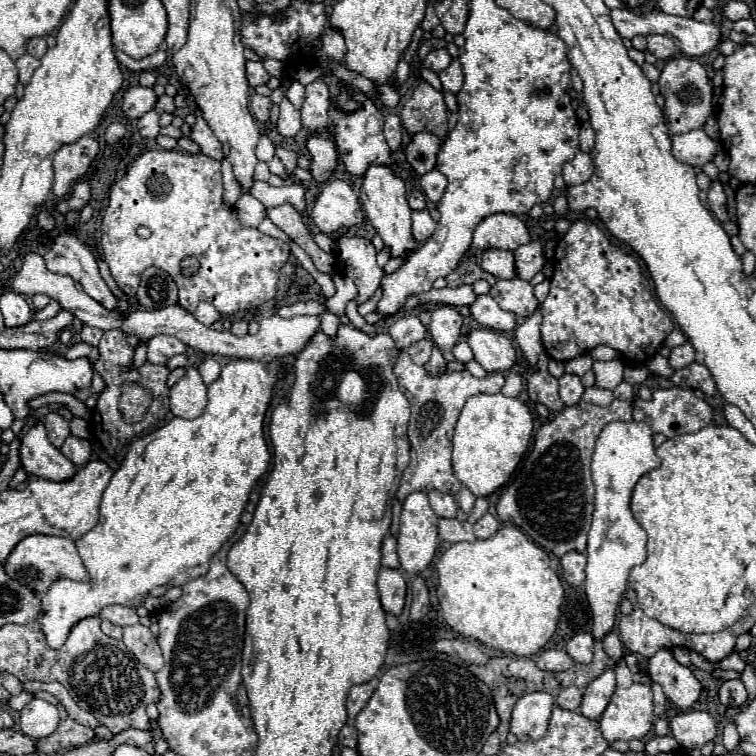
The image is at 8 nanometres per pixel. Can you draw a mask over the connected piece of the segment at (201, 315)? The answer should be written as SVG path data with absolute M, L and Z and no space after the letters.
M200 302L198 308L196 308L196 312L194 312L194 318L198 322L202 322L204 326L212 326L220 318L220 314L216 312L216 308L210 302Z

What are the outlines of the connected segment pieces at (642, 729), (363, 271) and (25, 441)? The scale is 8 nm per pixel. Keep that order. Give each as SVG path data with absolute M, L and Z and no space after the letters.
M634 682L630 688L616 688L608 708L598 720L608 744L616 740L644 738L654 722L652 690L648 684Z
M340 236L338 240L338 270L344 272L358 288L356 302L362 304L378 290L382 268L376 264L376 252L372 242L356 236Z
M42 424L24 426L20 440L20 460L28 474L50 482L66 482L74 478L76 466L50 444Z

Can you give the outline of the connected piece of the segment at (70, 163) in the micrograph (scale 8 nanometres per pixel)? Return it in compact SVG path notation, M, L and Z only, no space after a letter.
M82 136L72 144L64 144L54 154L54 186L56 196L66 196L72 182L86 174L98 152L98 142L90 136Z

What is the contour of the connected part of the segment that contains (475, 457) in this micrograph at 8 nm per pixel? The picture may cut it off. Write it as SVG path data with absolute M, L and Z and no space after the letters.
M476 394L464 404L454 428L452 466L456 478L474 494L488 496L508 482L532 438L534 422L518 398L504 394Z

